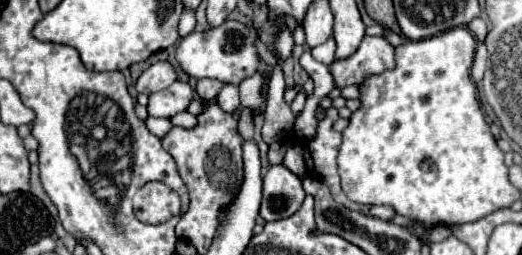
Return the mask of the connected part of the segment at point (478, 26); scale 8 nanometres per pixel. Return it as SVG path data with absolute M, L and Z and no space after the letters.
M474 18L474 20L468 24L468 30L476 36L478 42L484 42L484 38L486 38L486 34L488 34L488 28L486 28L486 24L484 24L482 18Z

